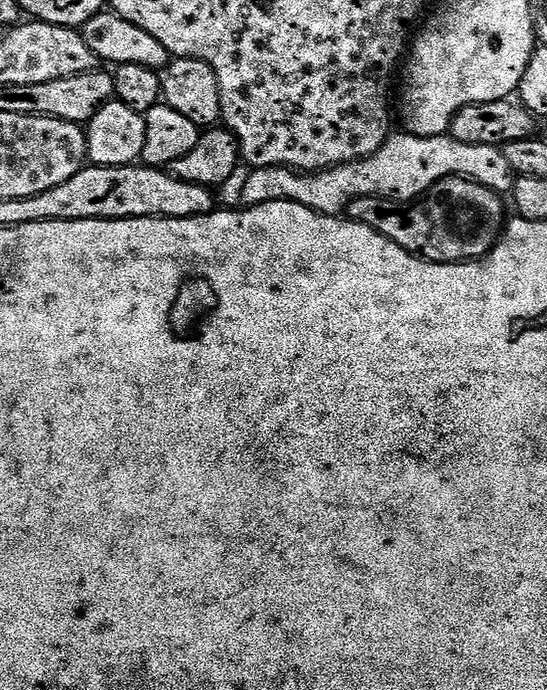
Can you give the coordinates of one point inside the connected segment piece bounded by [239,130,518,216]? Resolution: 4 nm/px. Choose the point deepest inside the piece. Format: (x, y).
(406, 166)

